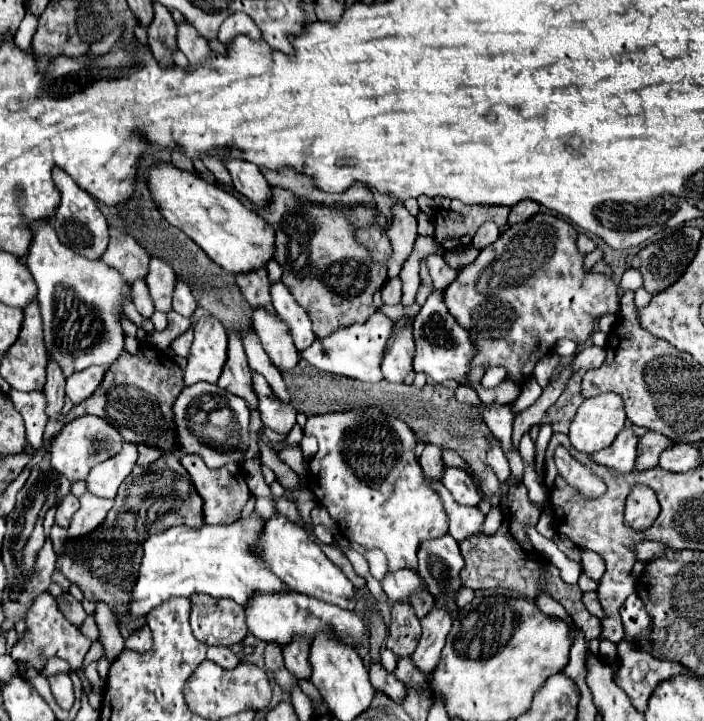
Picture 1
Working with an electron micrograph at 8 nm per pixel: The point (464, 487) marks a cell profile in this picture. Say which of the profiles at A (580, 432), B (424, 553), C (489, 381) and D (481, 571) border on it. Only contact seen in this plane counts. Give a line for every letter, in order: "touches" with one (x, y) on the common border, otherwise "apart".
A: apart
B: apart
C: apart
D: apart

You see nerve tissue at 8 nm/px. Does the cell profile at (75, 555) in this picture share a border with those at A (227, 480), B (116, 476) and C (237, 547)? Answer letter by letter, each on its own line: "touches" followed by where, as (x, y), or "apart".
A: touches (193, 486)
B: touches (123, 481)
C: touches (142, 558)

